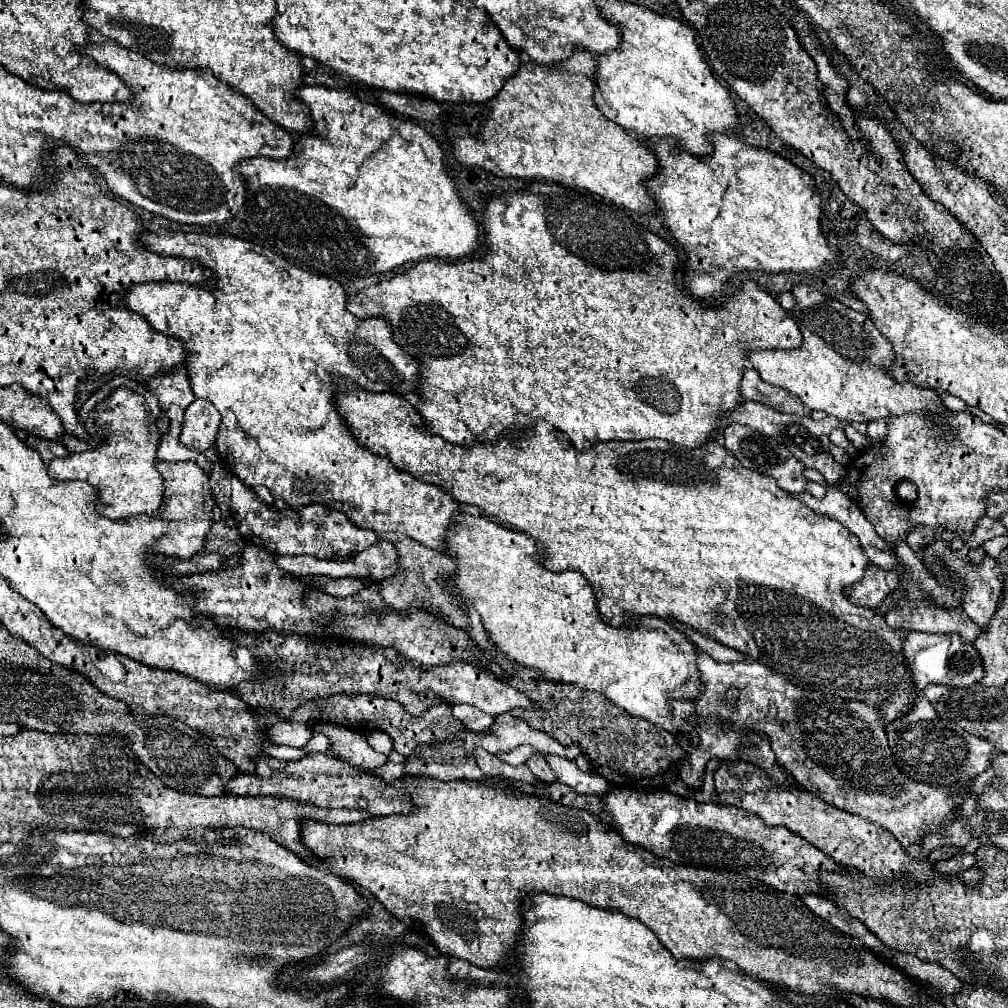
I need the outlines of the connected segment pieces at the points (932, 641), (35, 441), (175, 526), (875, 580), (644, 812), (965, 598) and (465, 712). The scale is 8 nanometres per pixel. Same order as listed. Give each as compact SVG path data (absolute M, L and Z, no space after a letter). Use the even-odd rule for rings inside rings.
M908 632L904 642L904 658L912 674L912 684L916 692L924 690L928 684L946 684L946 686L970 686L980 682L984 668L974 646L964 644L956 634L926 634L926 632Z
M28 436L26 438L26 444L34 450L38 450L38 454L42 456L44 464L48 464L52 458L56 456L68 456L68 450L64 448L64 444L60 442L54 442L54 440L40 440L36 436Z
M156 462L158 472L164 478L164 496L160 504L160 518L168 522L168 530L158 538L158 548L148 548L154 554L188 560L204 546L204 536L212 528L212 510L216 502L210 494L208 476L194 462Z
M868 562L864 578L858 580L856 584L844 588L844 594L856 606L876 608L896 588L898 588L896 572L884 570L884 568L880 568L880 566L872 564L872 562Z
M614 788L604 798L604 812L608 812L614 818L614 828L618 834L636 846L644 846L650 852L654 852L658 858L668 858L674 864L684 866L702 866L710 870L722 870L722 872L738 872L748 878L760 880L762 884L776 888L780 892L790 892L796 896L802 894L818 894L824 896L826 884L820 882L820 872L840 872L844 868L842 864L836 864L828 854L806 842L800 834L784 828L784 826L766 826L756 814L744 812L736 806L722 806L714 802L700 804L690 798L682 798L676 794L670 794L666 790L658 792L638 792L632 788Z
M934 542L928 548L922 550L922 562L928 566L928 570L932 572L934 578L942 576L942 578L950 578L954 582L954 594L960 598L964 612L970 616L972 622L976 622L982 630L988 628L994 612L1000 606L1000 598L1004 594L1004 582L1002 582L1002 574L996 566L996 560L986 556L978 566L972 566L970 560L958 558L956 550L952 550L948 546L948 542ZM960 588L964 588L960 592Z
M456 704L456 706L452 706L452 714L454 714L454 718L458 718L466 728L470 728L470 730L476 728L476 732L482 732L484 728L488 728L488 726L494 722L492 716L486 716L484 712L480 712L478 708L472 708L472 706L468 706L468 704Z

